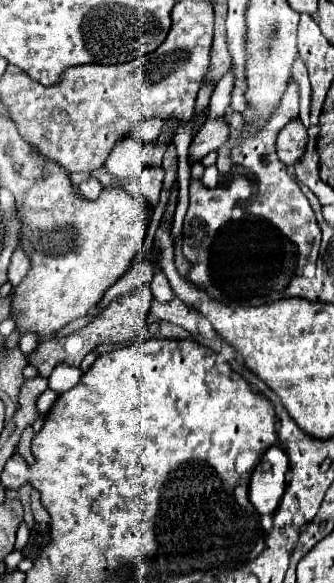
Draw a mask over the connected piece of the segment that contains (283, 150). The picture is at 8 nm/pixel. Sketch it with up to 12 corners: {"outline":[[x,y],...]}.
{"outline":[[290,120],[278,134],[278,158],[296,164],[308,138],[300,120]]}

